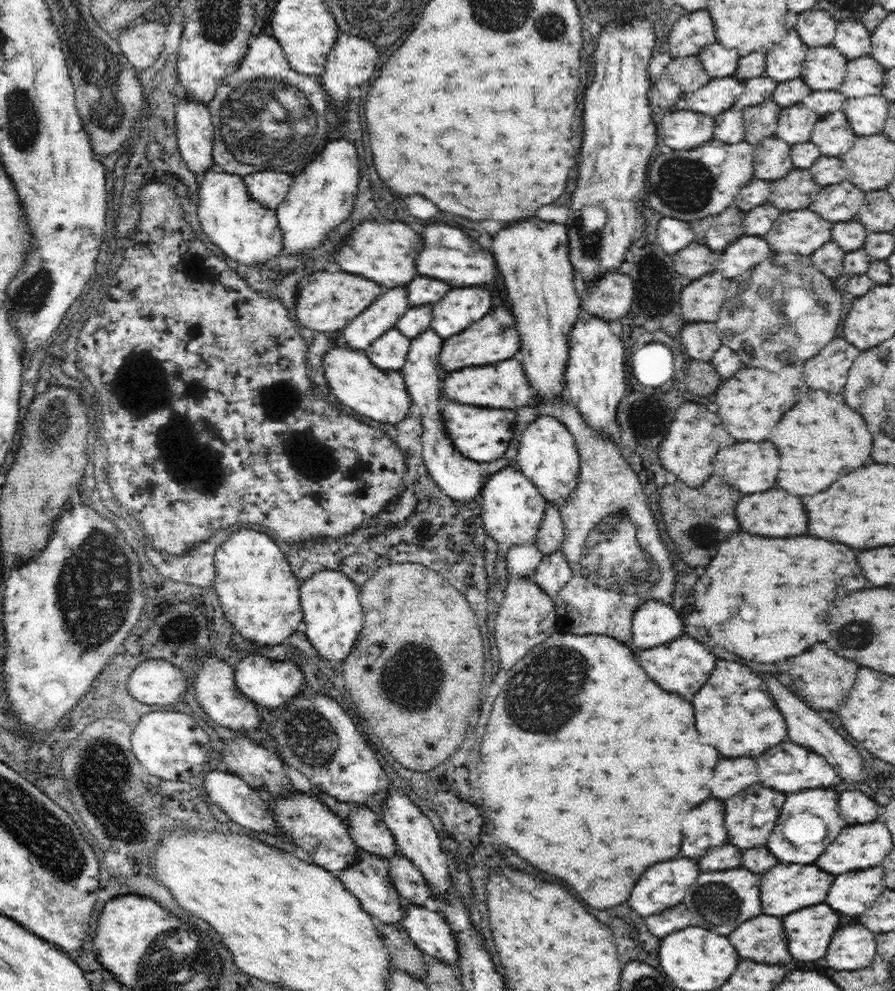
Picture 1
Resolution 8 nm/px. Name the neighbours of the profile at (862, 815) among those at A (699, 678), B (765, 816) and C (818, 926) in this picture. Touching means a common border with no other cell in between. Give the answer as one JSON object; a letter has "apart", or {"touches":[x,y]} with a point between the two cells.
{"A":"apart","B":"apart","C":"apart"}

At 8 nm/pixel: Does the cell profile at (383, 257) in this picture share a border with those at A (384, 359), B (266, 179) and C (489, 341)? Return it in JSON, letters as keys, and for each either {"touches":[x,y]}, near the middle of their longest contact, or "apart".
{"A":"apart","B":"apart","C":"apart"}

